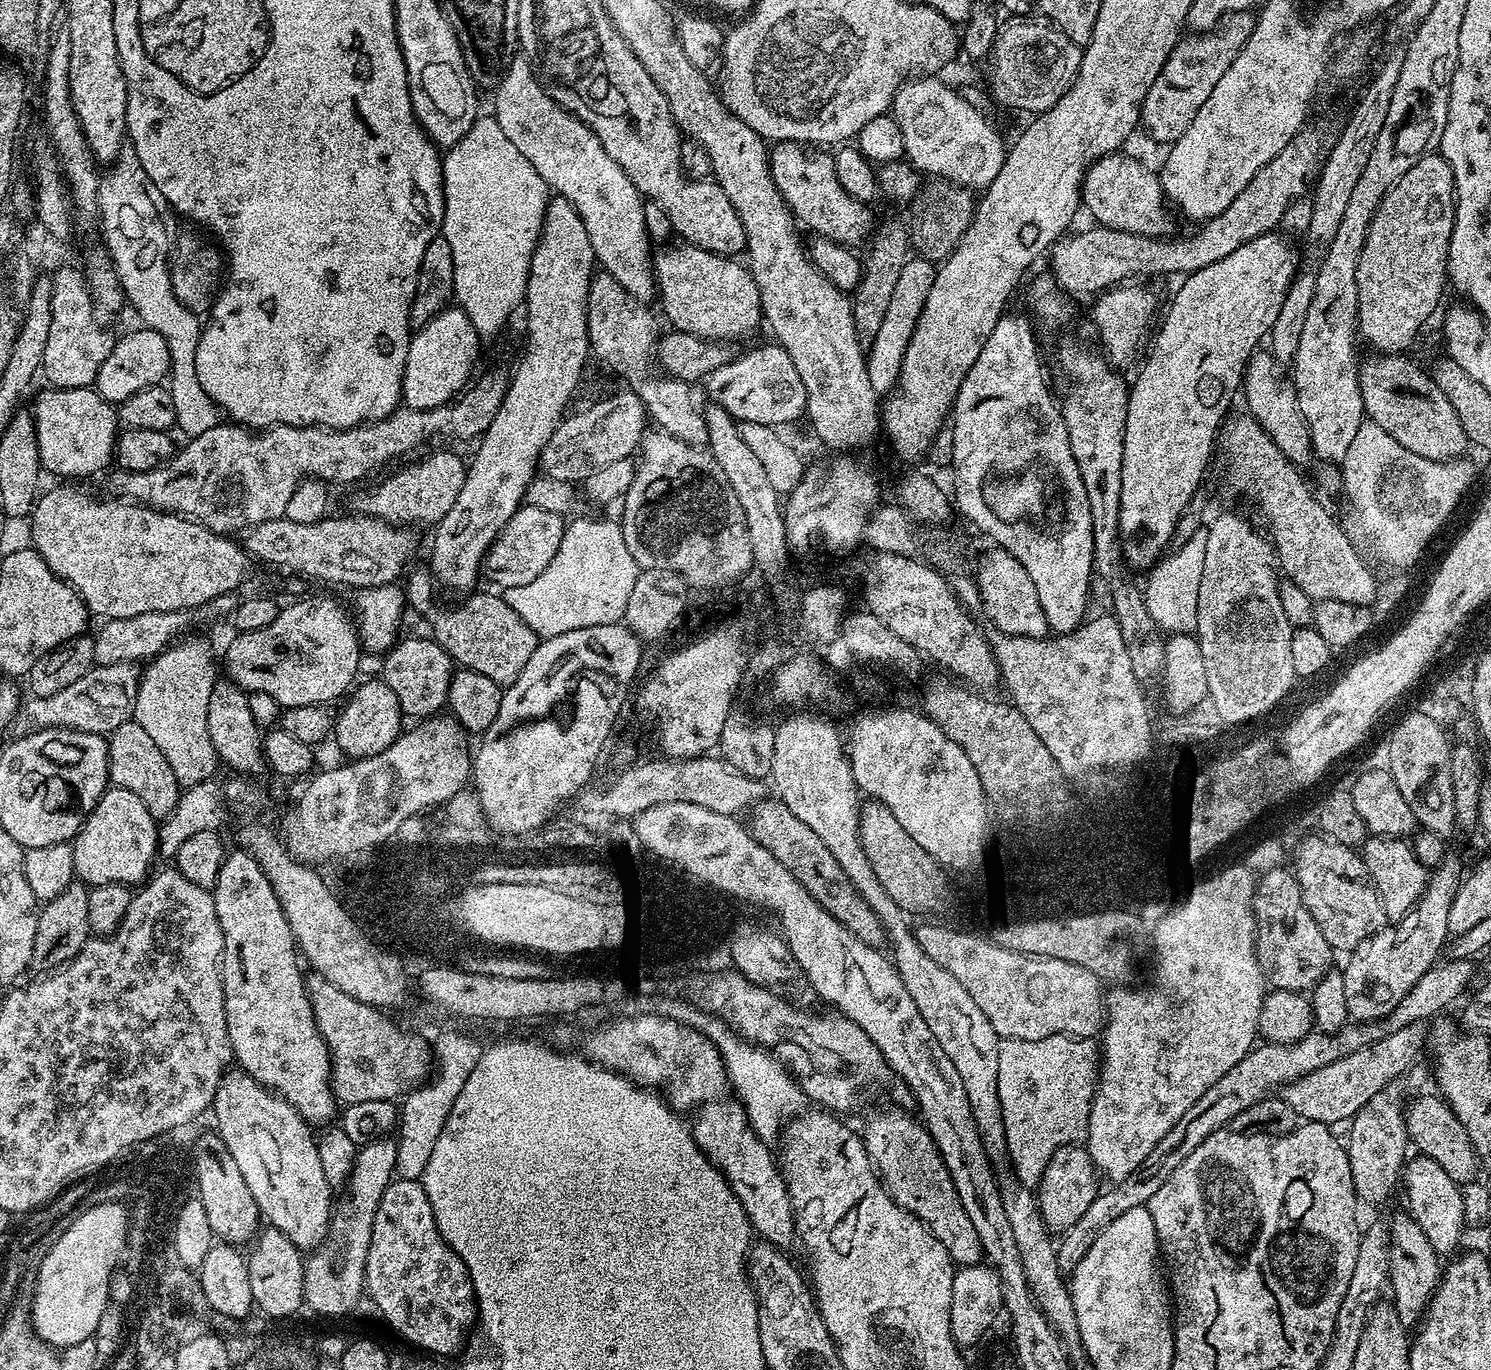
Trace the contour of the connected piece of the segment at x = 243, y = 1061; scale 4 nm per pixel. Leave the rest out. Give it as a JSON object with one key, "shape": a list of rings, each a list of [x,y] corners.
{"shape":[[[246,851],[225,855],[216,887],[211,889],[218,910],[218,922],[224,931],[224,1009],[232,1051],[239,1067],[259,1084],[283,1097],[310,1126],[324,1126],[338,1109],[332,1091],[332,1057],[316,1028],[312,999],[308,996],[305,973],[300,973],[296,935],[256,859]]]}

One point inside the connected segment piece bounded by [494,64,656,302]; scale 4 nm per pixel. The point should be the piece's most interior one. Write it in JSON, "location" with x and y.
{"location":[566,153]}

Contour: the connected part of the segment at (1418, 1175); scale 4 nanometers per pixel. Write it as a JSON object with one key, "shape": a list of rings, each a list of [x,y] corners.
{"shape":[[[1416,1154],[1402,1169],[1402,1192],[1403,1188],[1408,1195],[1407,1211],[1414,1218],[1414,1222],[1422,1226],[1422,1234],[1430,1238],[1430,1246],[1434,1246],[1438,1254],[1452,1251],[1455,1253],[1455,1248],[1460,1244],[1460,1235],[1463,1234],[1464,1228],[1466,1229],[1461,1185],[1457,1184],[1454,1178],[1450,1178],[1450,1174],[1446,1174],[1446,1170],[1442,1170],[1442,1166],[1434,1162],[1434,1158]]]}

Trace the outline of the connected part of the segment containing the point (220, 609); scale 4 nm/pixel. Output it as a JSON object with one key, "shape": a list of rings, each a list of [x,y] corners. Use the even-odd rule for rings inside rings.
{"shape":[[[229,594],[219,596],[210,601],[209,604],[199,604],[197,608],[179,608],[178,610],[166,610],[165,612],[151,612],[150,614],[134,614],[130,618],[105,619],[104,624],[97,632],[94,632],[96,641],[95,663],[117,664],[118,662],[147,661],[155,658],[169,647],[177,638],[183,637],[187,628],[195,624],[208,624],[212,616],[231,617],[236,611],[238,600],[235,595]],[[178,636],[178,637],[175,637]],[[148,656],[148,657],[147,657]]]}

